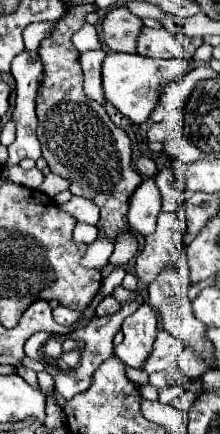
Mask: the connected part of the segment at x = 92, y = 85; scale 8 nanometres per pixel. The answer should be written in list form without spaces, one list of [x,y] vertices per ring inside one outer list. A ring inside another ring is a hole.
[[[86,51],[80,53],[80,65],[84,71],[84,91],[92,101],[106,103],[106,97],[102,93],[102,61],[106,53],[104,51]]]

